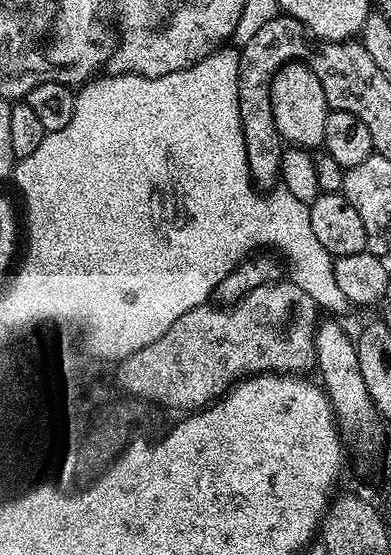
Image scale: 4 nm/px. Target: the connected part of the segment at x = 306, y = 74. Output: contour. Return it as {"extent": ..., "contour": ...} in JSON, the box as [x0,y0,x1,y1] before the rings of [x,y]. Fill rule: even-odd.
{"extent":[272,60,330,148],"contour":[[[293,60],[277,70],[272,82],[272,108],[276,131],[289,147],[313,148],[323,143],[330,107],[326,92],[322,92],[322,84],[311,66]]]}

